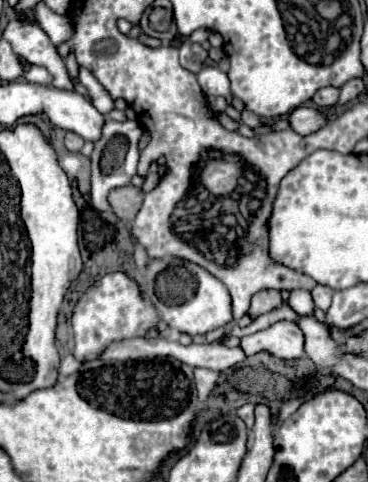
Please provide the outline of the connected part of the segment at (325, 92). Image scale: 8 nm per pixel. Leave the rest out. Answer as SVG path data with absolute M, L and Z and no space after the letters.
M321 87L315 95L313 95L313 103L317 107L327 107L327 105L335 105L339 97L339 89L337 87Z

